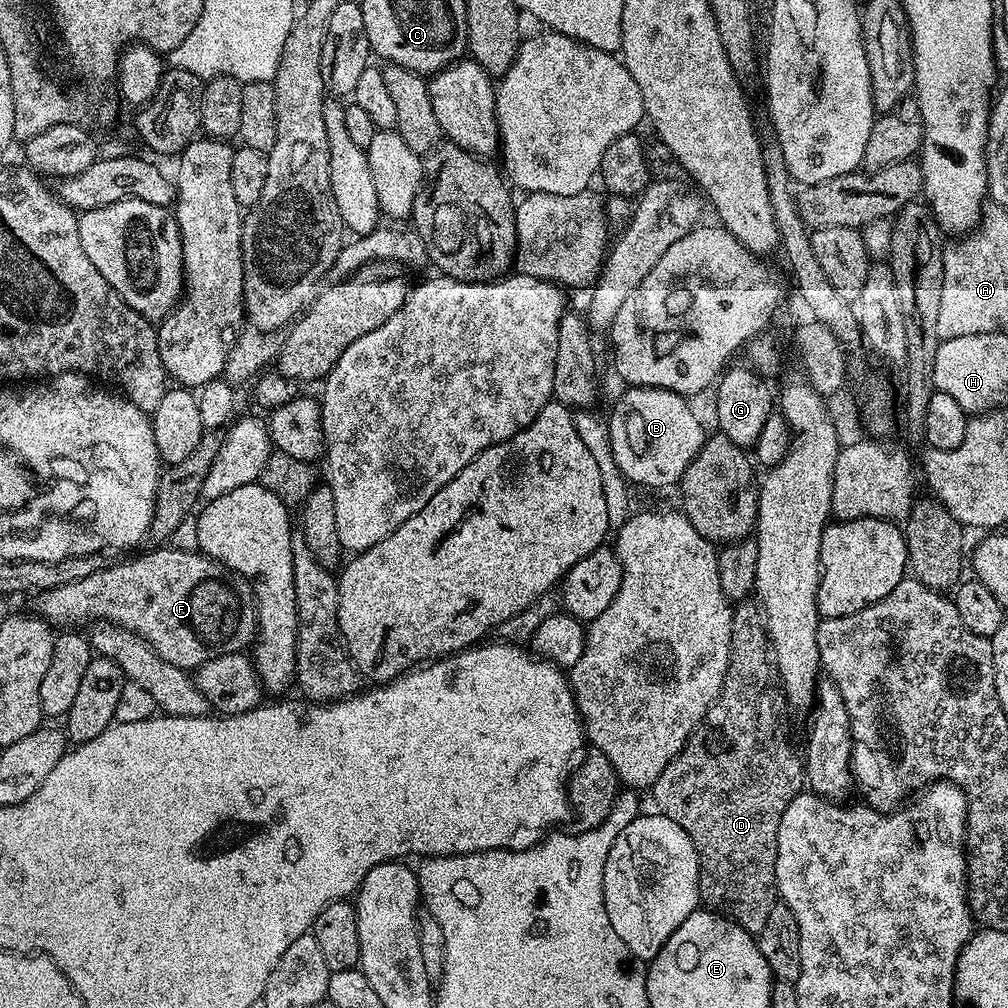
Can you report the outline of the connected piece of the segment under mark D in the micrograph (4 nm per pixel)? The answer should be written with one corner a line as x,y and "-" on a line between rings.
740,602
735,605
732,613
732,633
730,634
730,658
726,666
726,678
720,691
720,696
710,706
704,716
704,721
692,733
683,750
670,761
666,770
653,782
650,789
652,800
656,803
655,811
659,815
670,818
670,822
678,822
682,830
694,842
694,850
698,854
700,863
700,899
711,911
727,916
736,924
741,924
747,932
759,934
762,926
766,926
766,917
778,902
776,890
776,859
778,858
778,826
782,826
782,814
786,814
786,806
790,806
793,798
800,795
806,784
804,775
804,761
801,753
796,753
788,745
788,736
780,729
780,720
776,717
776,696
778,700
778,680
774,675
774,665
768,647
768,632
764,629
762,613
755,603

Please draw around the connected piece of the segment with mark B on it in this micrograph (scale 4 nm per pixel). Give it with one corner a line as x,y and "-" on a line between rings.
633,388
620,396
620,401
612,408
612,417
607,417
608,437
612,443
614,462
620,475
629,485
641,484
644,488
664,488
667,484
675,485
683,476
686,466
699,454
706,439
706,431
700,425
698,417
685,397
664,388

